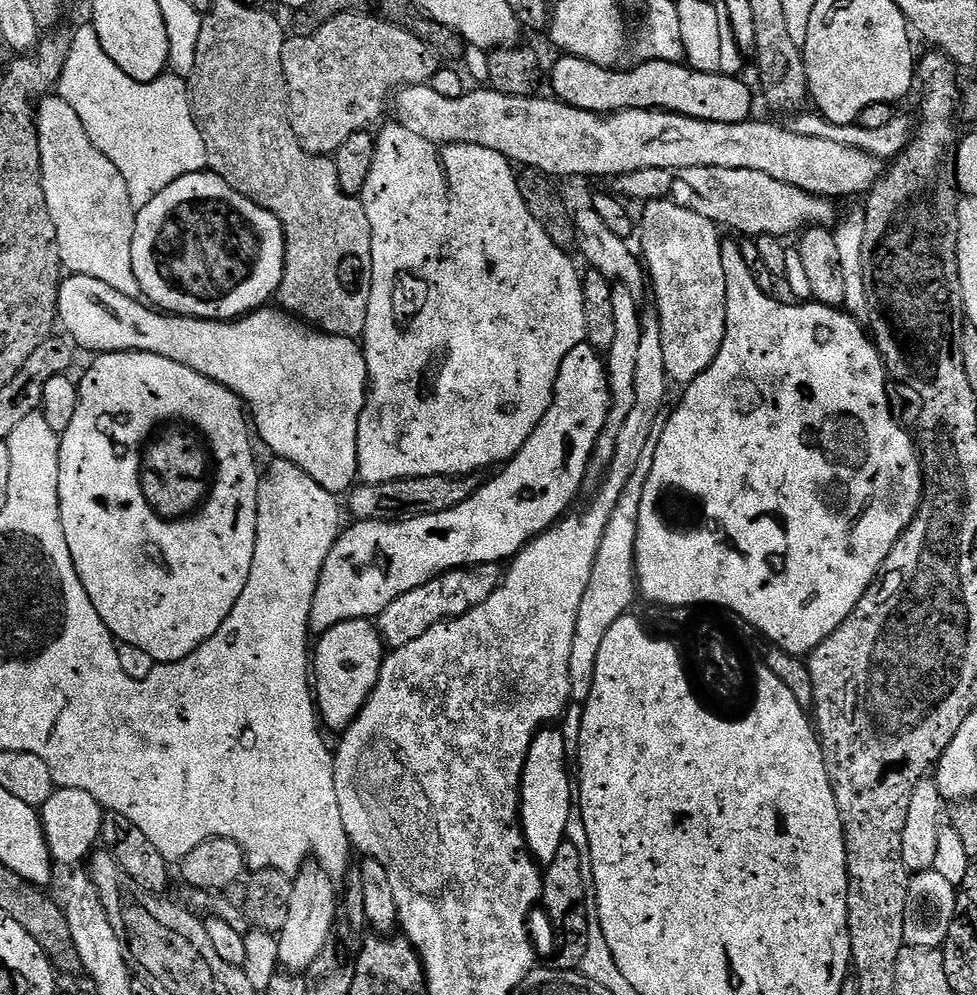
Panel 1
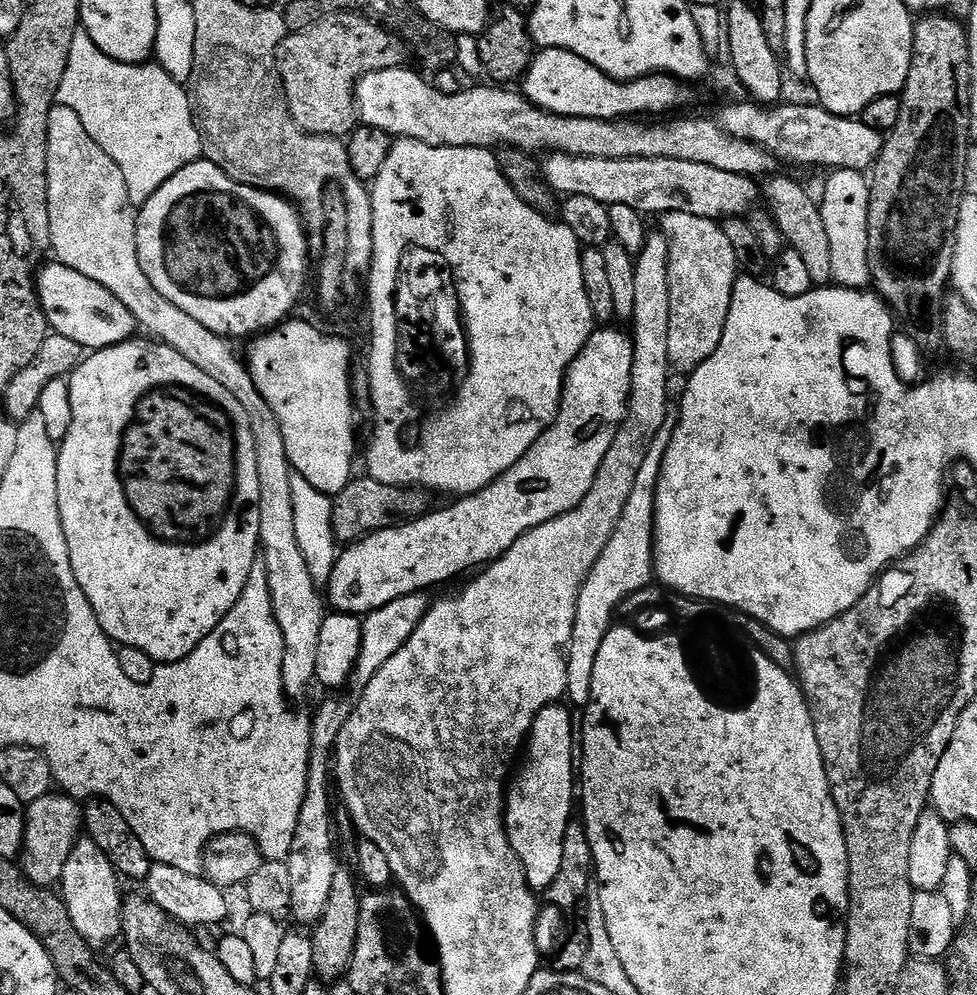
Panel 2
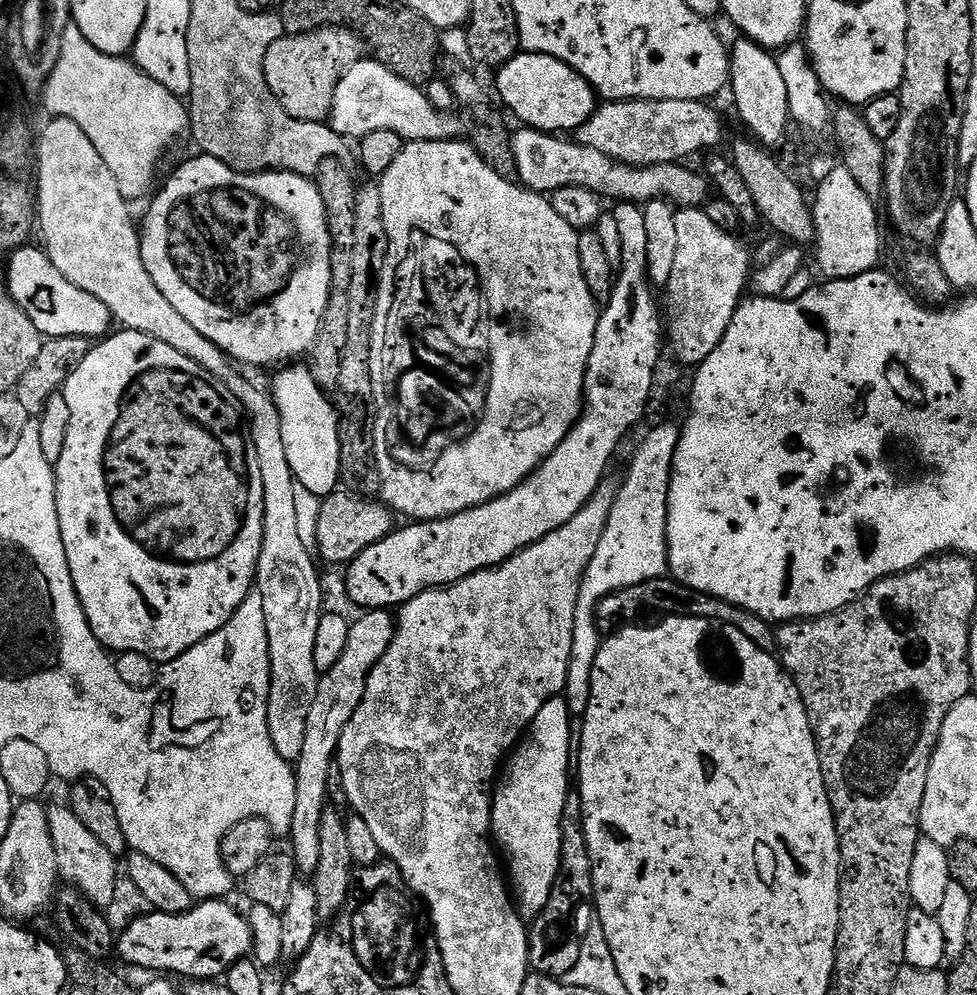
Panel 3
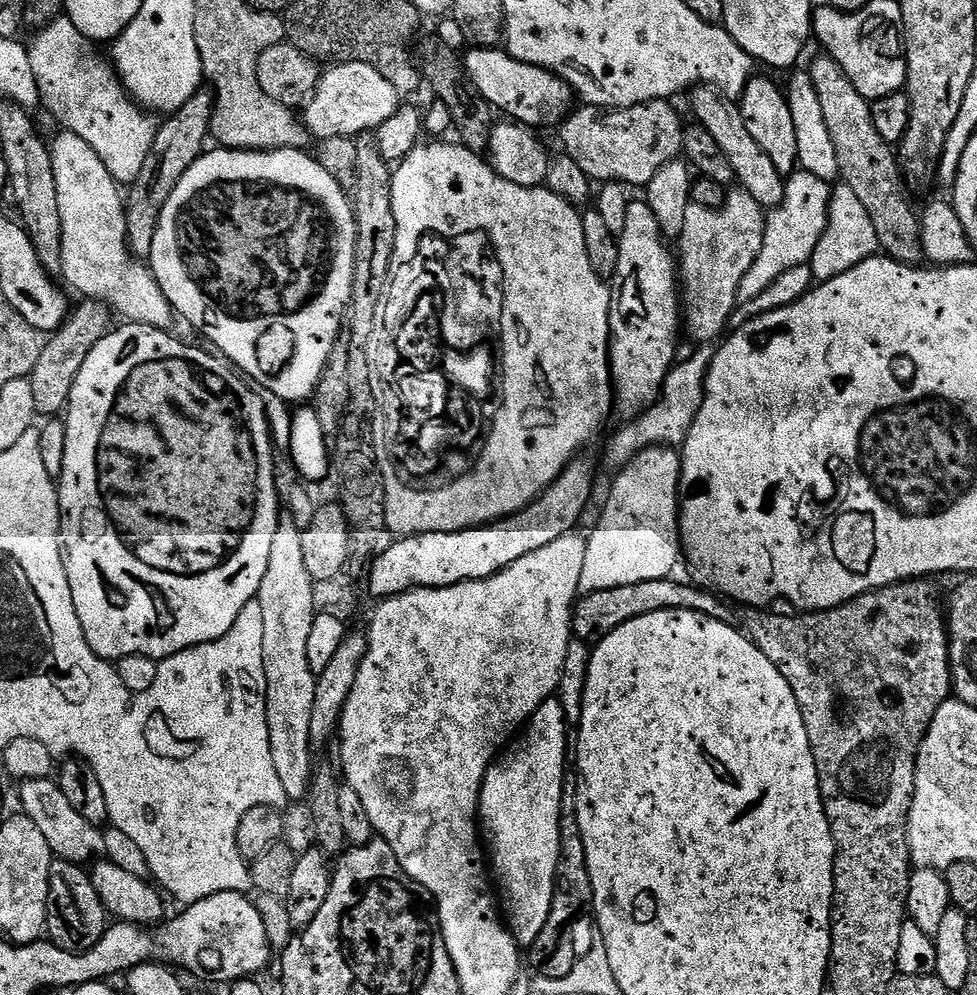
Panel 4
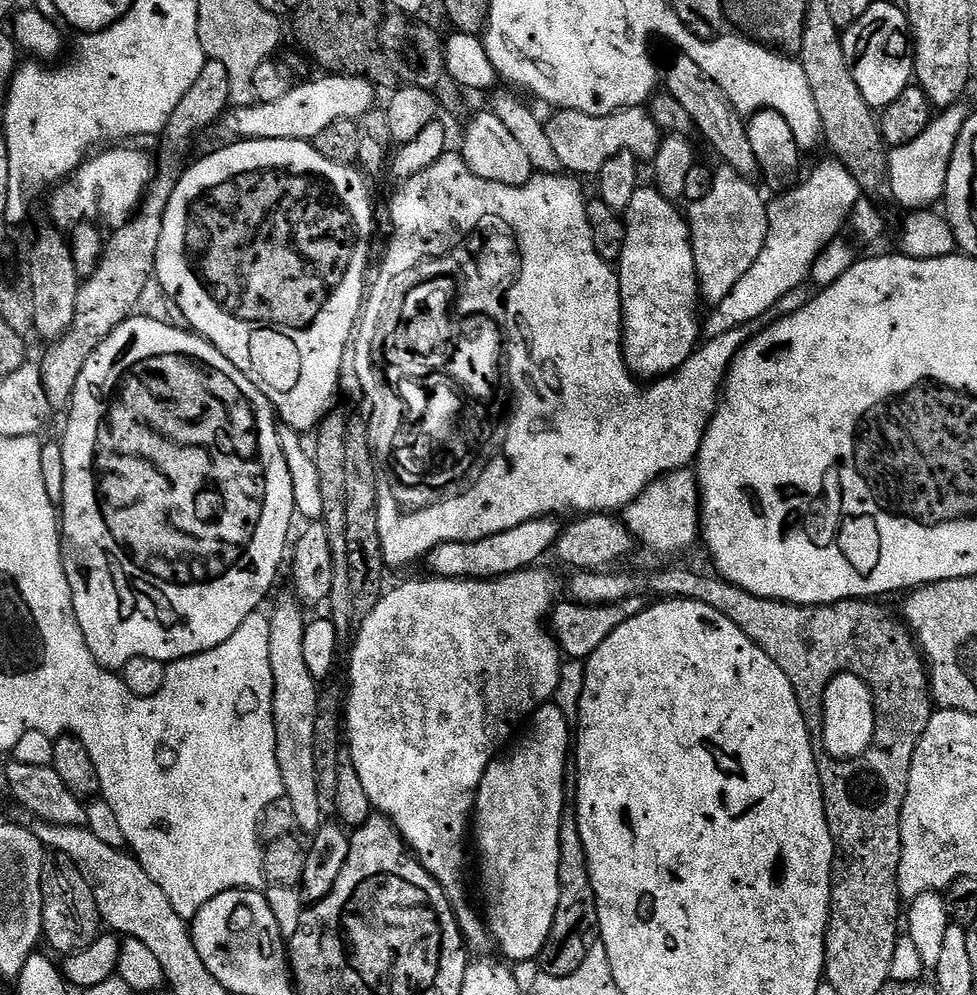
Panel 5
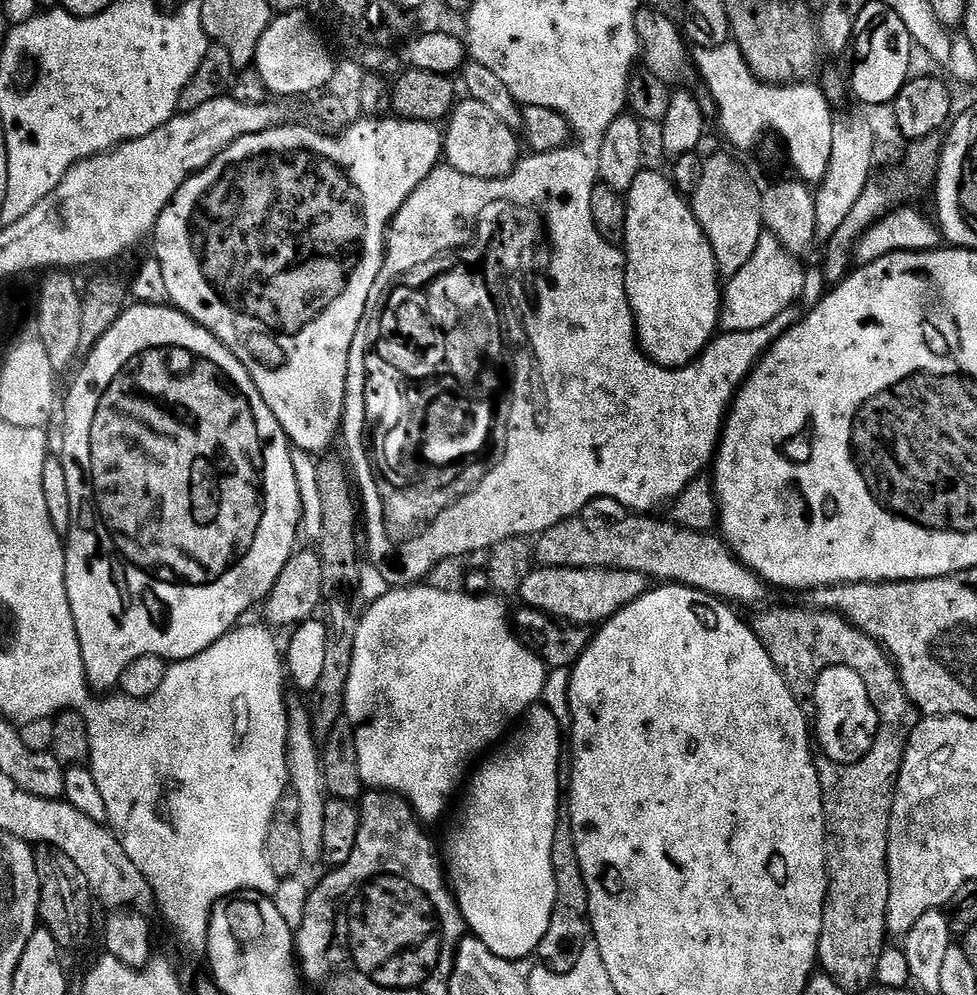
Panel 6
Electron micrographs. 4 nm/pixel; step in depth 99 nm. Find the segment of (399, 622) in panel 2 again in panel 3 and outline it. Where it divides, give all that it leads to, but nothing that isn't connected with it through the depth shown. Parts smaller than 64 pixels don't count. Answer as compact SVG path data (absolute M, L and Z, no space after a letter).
M374 608L361 611L359 615L357 620L353 619L350 623L350 638L346 638L346 646L338 662L323 669L318 682L318 694L314 694L314 706L310 706L310 715L306 717L306 739L302 741L302 754L294 762L296 793L290 855L301 873L315 873L318 866L318 854L322 851L319 847L322 814L330 807L327 794L329 769L336 760L336 753L340 751L342 730L346 730L350 718L354 718L366 694L366 682L374 666L378 666L382 654L390 650L390 642L394 642L396 637L398 620L391 611Z

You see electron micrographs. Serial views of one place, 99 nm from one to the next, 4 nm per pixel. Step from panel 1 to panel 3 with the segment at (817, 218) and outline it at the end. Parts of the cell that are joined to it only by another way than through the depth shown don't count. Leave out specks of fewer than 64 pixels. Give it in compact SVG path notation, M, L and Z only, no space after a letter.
M527 126L521 127L519 130L521 132L516 130L511 133L516 173L519 183L523 187L529 188L531 192L551 194L563 188L578 186L586 190L594 190L602 198L608 199L609 196L612 202L631 202L643 206L649 200L666 199L680 208L700 208L709 199L710 181L707 175L700 173L699 176L694 169L684 168L688 166L683 163L655 164L654 166L642 166L640 168L637 164L624 164L621 160L610 158L606 154L602 154L602 150L590 150L579 144L575 139L565 138L560 134L539 132L536 128Z

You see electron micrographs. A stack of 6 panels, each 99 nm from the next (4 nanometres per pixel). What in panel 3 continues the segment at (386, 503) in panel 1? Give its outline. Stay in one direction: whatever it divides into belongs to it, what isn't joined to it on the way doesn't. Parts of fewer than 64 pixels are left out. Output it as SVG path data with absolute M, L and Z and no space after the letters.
M347 490L331 492L320 501L315 551L318 556L320 551L321 561L324 559L328 564L347 566L354 558L358 558L358 554L362 554L362 550L374 546L374 542L386 539L394 531L392 519L392 509L379 499L357 496Z

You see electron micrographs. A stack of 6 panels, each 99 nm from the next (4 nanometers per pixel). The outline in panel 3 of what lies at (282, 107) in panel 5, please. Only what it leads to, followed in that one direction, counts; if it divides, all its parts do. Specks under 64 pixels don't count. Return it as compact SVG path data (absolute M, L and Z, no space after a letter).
M361 58L338 82L330 123L345 138L359 138L374 130L394 130L406 142L414 140L455 140L466 132L455 111L438 110L419 84L406 82L394 70L375 58Z

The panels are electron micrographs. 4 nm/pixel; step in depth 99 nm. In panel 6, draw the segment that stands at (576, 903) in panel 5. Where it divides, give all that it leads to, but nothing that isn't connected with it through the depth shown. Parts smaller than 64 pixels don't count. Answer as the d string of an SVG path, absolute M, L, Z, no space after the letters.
M561 811L554 830L554 850L552 851L554 882L556 883L556 901L550 918L550 930L546 938L536 947L535 955L540 956L539 963L550 966L553 972L566 972L576 965L576 960L584 945L589 943L592 921L588 918L588 891L578 862L578 846L574 846L574 830L570 814Z

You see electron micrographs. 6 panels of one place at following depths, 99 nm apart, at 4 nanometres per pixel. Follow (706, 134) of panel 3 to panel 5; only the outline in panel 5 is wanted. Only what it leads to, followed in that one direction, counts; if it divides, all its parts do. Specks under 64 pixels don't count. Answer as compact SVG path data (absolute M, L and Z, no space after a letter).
M644 106L623 108L608 116L591 116L577 108L561 108L551 114L553 116L547 117L544 129L554 154L558 154L560 168L581 177L595 177L619 152L634 154L640 162L651 162L660 148L662 133Z

